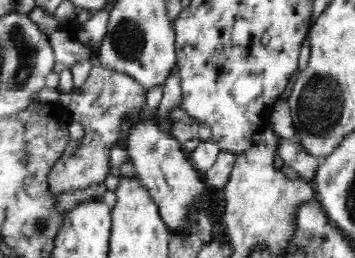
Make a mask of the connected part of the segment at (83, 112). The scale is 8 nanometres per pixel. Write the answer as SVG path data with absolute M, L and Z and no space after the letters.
M94 62L87 81L71 91L71 102L67 106L71 110L72 120L83 125L84 136L79 141L70 140L61 158L49 171L47 186L51 192L81 191L93 183L105 183L110 170L111 147L122 147L119 142L120 129L123 129L127 117L141 113L141 109L146 107L145 93L146 89L133 77Z

